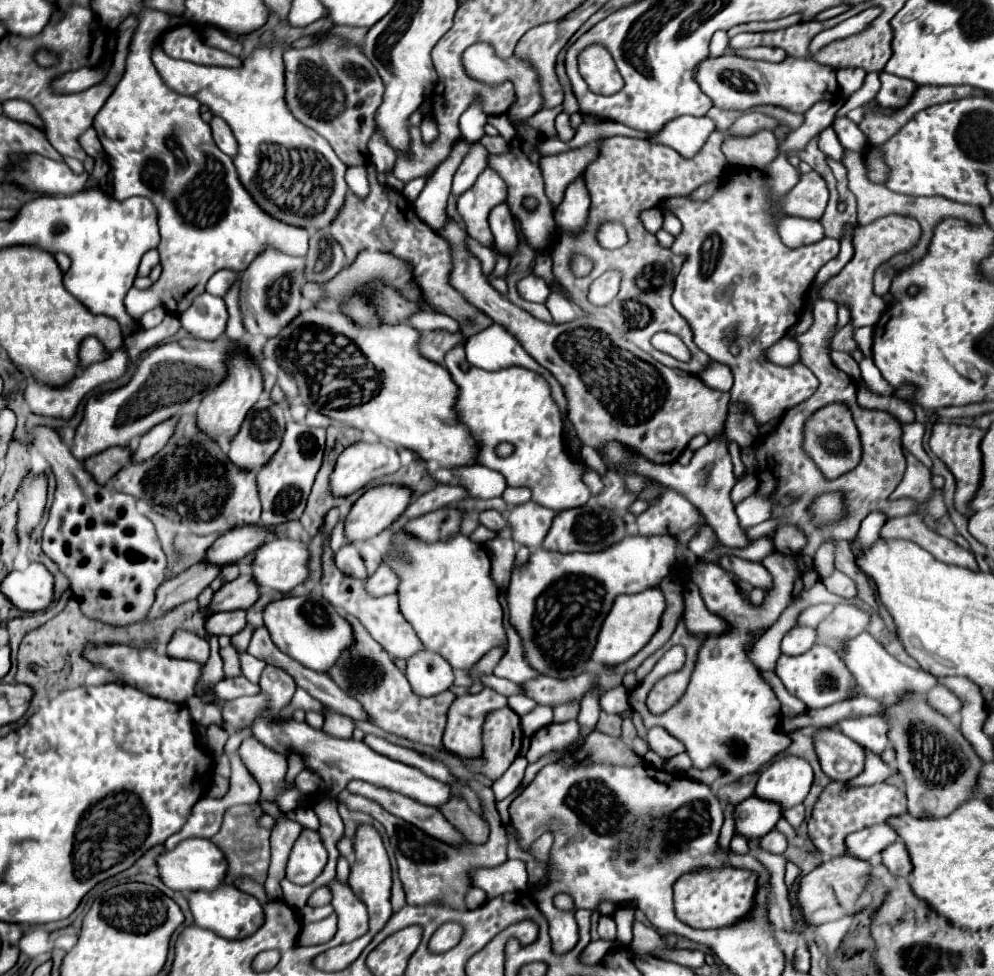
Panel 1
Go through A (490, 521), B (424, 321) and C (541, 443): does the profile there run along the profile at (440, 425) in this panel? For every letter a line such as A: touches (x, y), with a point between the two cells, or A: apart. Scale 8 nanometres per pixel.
A: apart
B: touches (413, 327)
C: touches (455, 412)

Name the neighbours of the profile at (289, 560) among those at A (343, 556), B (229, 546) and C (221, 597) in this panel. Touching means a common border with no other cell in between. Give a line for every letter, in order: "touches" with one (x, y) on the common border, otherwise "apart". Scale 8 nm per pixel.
A: apart
B: touches (259, 546)
C: touches (253, 579)

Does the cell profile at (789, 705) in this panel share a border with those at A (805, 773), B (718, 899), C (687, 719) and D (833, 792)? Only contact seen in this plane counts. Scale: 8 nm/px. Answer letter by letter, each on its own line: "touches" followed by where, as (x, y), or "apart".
A: apart
B: apart
C: touches (773, 691)
D: apart

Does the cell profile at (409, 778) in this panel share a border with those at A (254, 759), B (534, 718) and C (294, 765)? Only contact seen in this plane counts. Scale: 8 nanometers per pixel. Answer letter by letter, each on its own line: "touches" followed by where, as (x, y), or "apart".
A: touches (269, 747)
B: apart
C: touches (302, 755)

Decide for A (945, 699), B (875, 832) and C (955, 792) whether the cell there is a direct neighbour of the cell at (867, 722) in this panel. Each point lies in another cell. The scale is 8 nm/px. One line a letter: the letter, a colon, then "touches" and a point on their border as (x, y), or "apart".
A: apart
B: apart
C: touches (888, 729)

